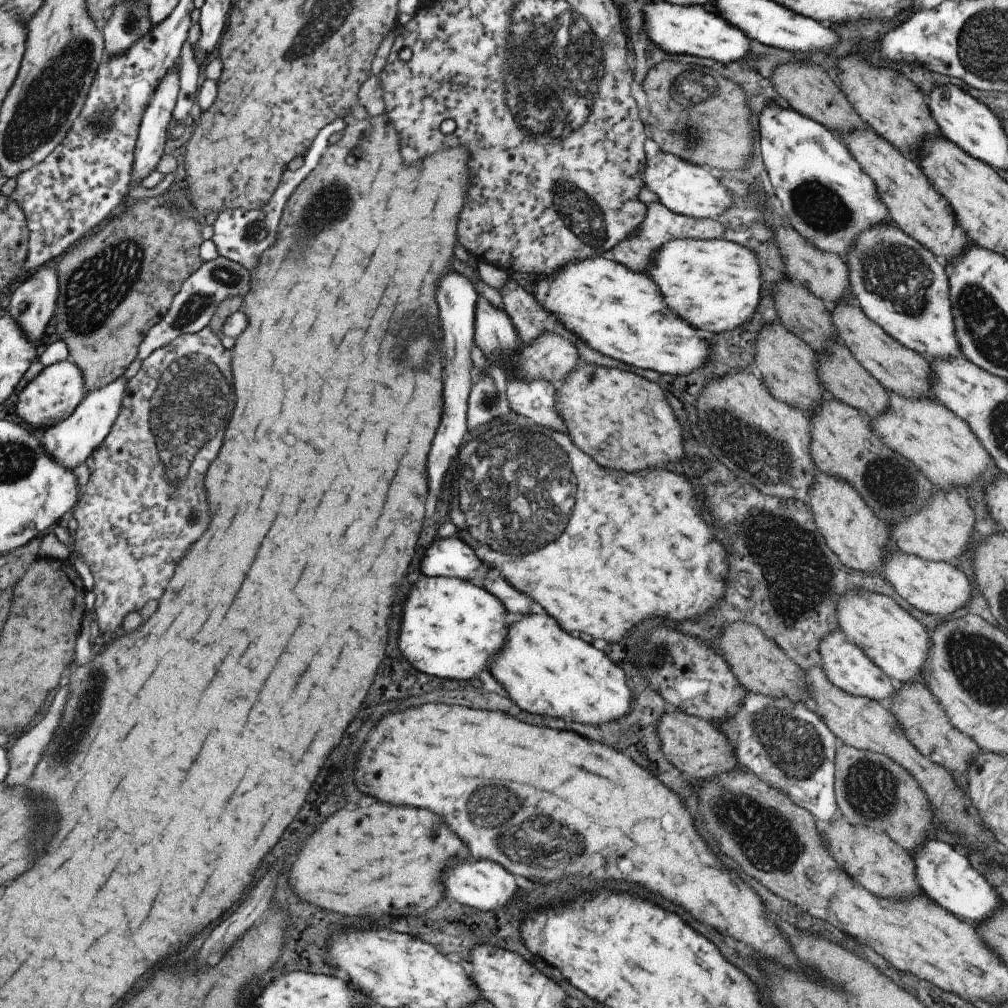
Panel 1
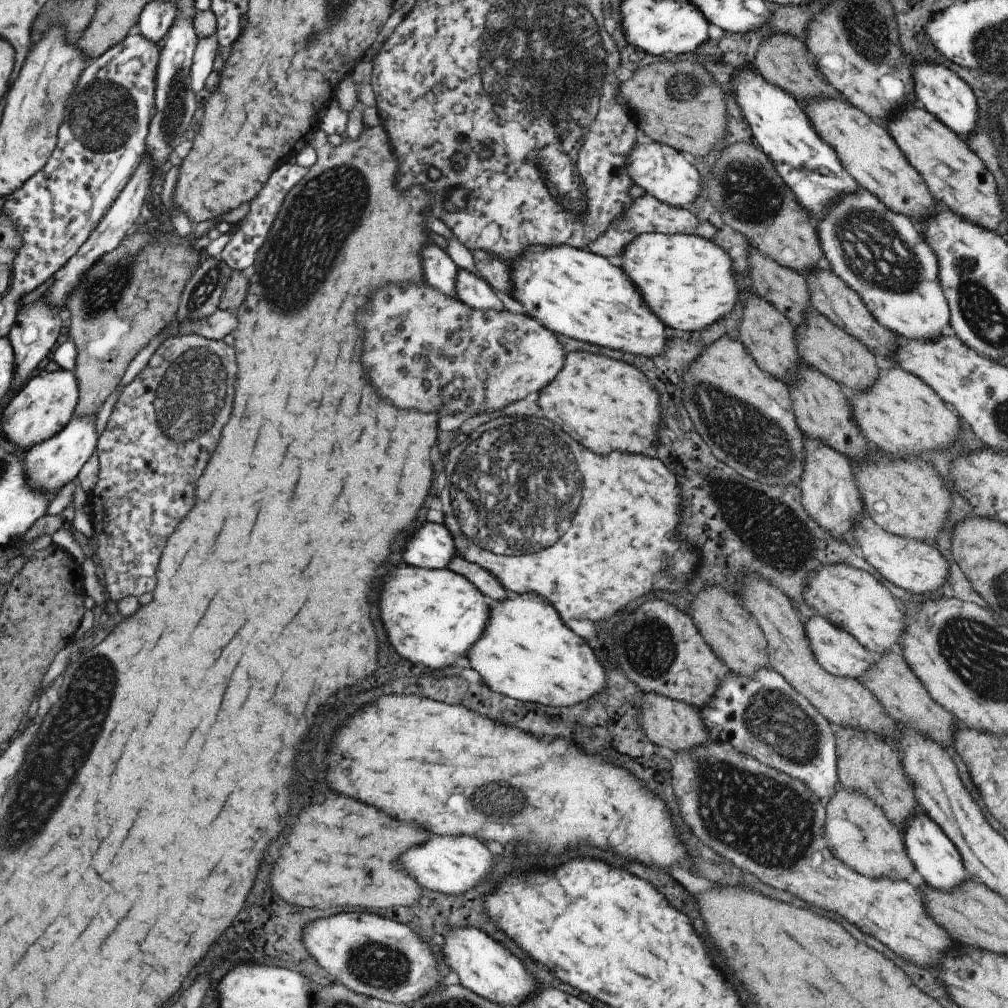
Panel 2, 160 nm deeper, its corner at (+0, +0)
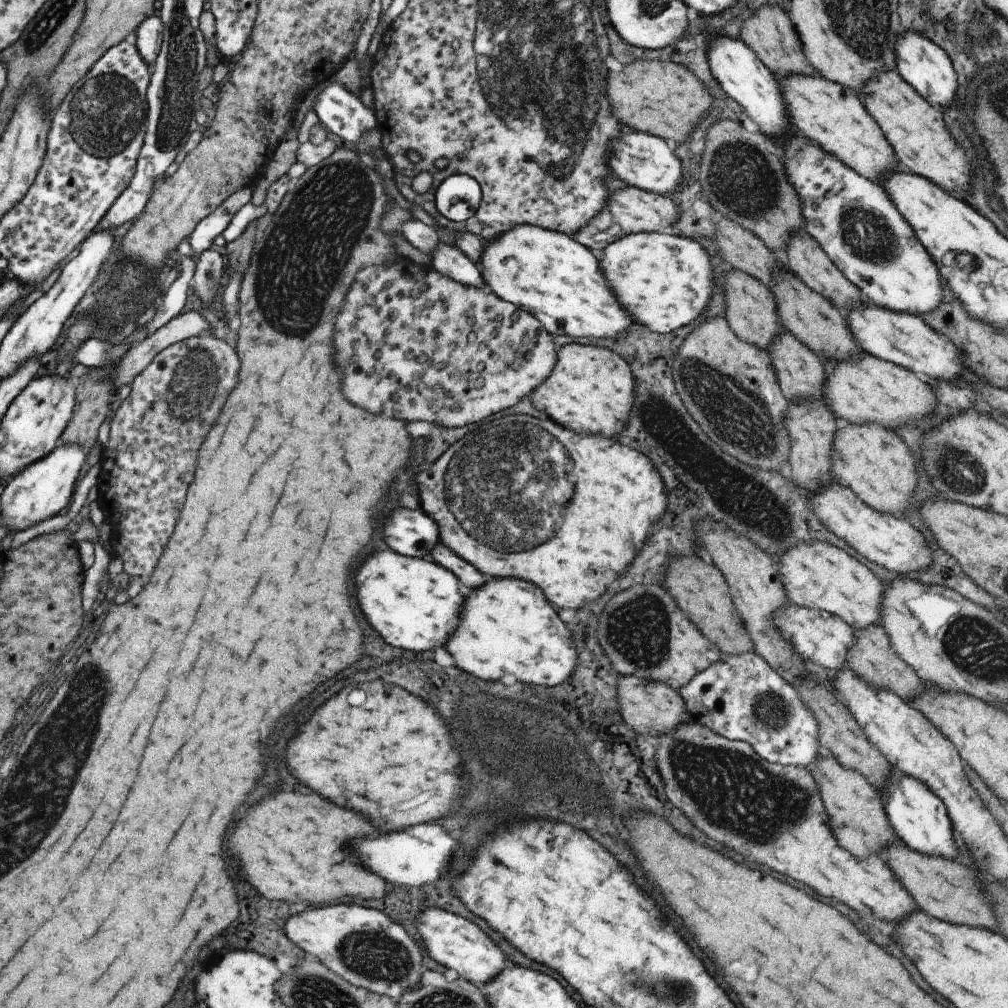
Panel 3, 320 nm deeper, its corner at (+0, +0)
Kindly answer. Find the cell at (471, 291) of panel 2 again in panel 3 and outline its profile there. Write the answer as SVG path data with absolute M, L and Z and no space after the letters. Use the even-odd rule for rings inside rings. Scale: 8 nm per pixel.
M439 240L430 255L430 266L437 273L464 286L485 288L479 267L473 265L455 245Z

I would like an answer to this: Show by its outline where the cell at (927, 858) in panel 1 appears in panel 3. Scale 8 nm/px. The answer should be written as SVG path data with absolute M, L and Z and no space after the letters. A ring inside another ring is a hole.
M891 764L889 766L889 774L887 781L884 782L884 787L879 792L877 790L875 792L878 794L878 798L882 800L883 810L895 836L905 846L918 853L958 860L958 841L952 832L950 818L947 816L946 806L942 803L942 800L936 794L933 794L925 785L922 785L921 781L907 776L896 766Z

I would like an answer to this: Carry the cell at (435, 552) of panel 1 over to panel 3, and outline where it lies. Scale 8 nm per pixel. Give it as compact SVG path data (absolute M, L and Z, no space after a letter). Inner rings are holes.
M395 508L383 522L383 542L405 556L425 556L427 550L438 542L437 526L419 510Z

